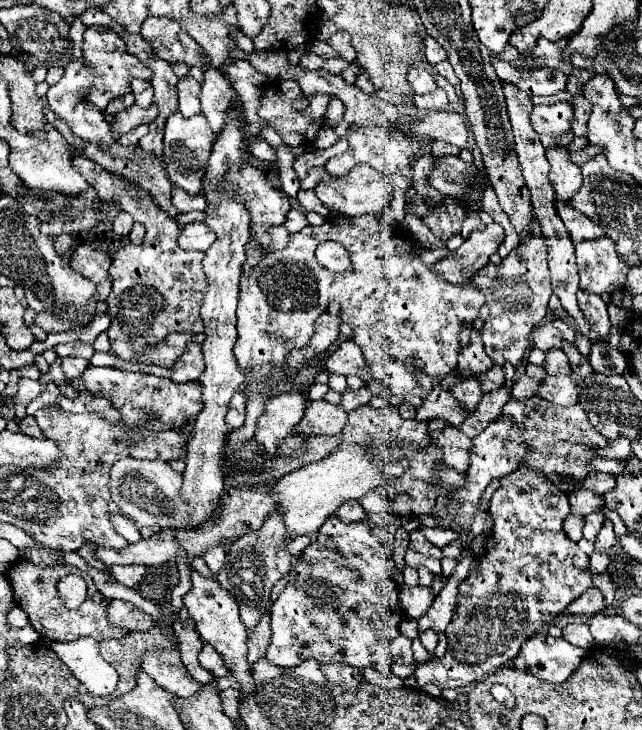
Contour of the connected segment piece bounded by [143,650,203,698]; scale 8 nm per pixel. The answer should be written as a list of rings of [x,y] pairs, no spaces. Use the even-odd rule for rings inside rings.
[[[169,650],[163,654],[147,654],[143,656],[143,670],[165,690],[181,696],[181,698],[189,698],[193,694],[197,694],[203,684],[197,682],[187,668],[183,666],[179,652],[177,650]]]

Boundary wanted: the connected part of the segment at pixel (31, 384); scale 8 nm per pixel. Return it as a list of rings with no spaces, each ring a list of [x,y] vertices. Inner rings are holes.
[[[21,378],[19,380],[19,392],[13,396],[15,400],[15,414],[17,418],[25,418],[25,408],[27,404],[37,398],[41,394],[41,386],[37,380],[29,380],[29,378]]]

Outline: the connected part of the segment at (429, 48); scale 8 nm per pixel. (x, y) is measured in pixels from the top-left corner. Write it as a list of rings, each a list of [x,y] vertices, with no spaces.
[[[429,36],[429,38],[425,38],[425,56],[427,56],[427,60],[431,62],[431,64],[439,64],[439,62],[443,62],[443,60],[447,60],[447,54],[445,54],[445,50]]]

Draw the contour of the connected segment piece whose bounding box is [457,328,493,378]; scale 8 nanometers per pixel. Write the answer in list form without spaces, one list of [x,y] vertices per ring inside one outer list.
[[[471,328],[471,340],[469,346],[463,346],[459,350],[459,358],[457,358],[457,370],[461,372],[461,376],[465,378],[475,378],[485,374],[489,368],[493,366],[491,358],[487,358],[485,350],[483,350],[483,342],[481,342],[481,332],[477,328]]]

